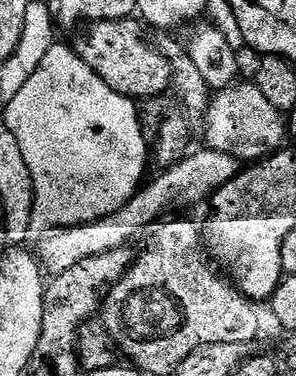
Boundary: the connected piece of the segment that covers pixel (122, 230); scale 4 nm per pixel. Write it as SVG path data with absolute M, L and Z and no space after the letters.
M202 150L196 155L188 154L179 162L170 164L164 170L167 171L164 175L157 176L151 184L148 182L146 186L136 191L134 197L129 199L120 211L106 215L103 219L95 219L91 223L83 223L79 227L52 227L46 233L40 234L43 236L39 239L37 258L44 272L54 277L65 273L65 269L73 269L73 265L77 265L77 261L85 257L97 257L109 249L128 246L132 242L130 239L138 231L146 232L152 224L168 214L166 211L170 207L175 207L178 203L195 203L198 199L210 200L214 192L239 174L241 163L229 153Z

